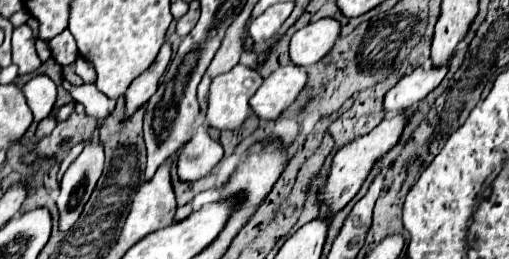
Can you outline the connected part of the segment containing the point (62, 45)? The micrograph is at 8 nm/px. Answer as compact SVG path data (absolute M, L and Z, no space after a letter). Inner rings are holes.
M66 28L64 32L60 32L56 38L50 40L50 50L52 50L56 62L62 64L62 66L72 64L72 62L76 62L76 58L78 58L76 40L74 40L74 36L70 34L68 28Z

